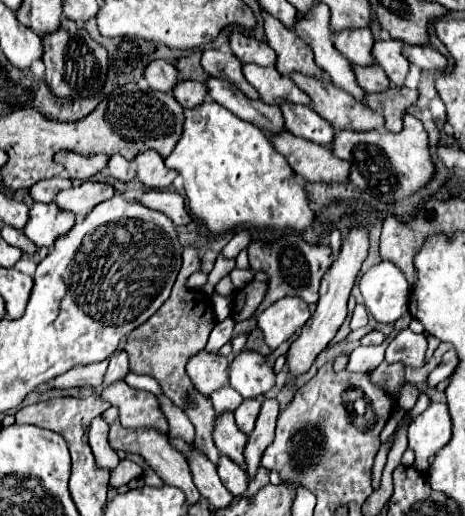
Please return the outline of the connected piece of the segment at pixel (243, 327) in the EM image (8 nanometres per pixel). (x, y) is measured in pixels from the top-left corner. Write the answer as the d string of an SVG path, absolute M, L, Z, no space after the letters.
M253 313L253 317L251 317L249 321L243 321L243 323L235 323L235 329L233 329L233 337L237 337L239 333L247 333L247 335L251 335L255 329L257 329L257 313Z

